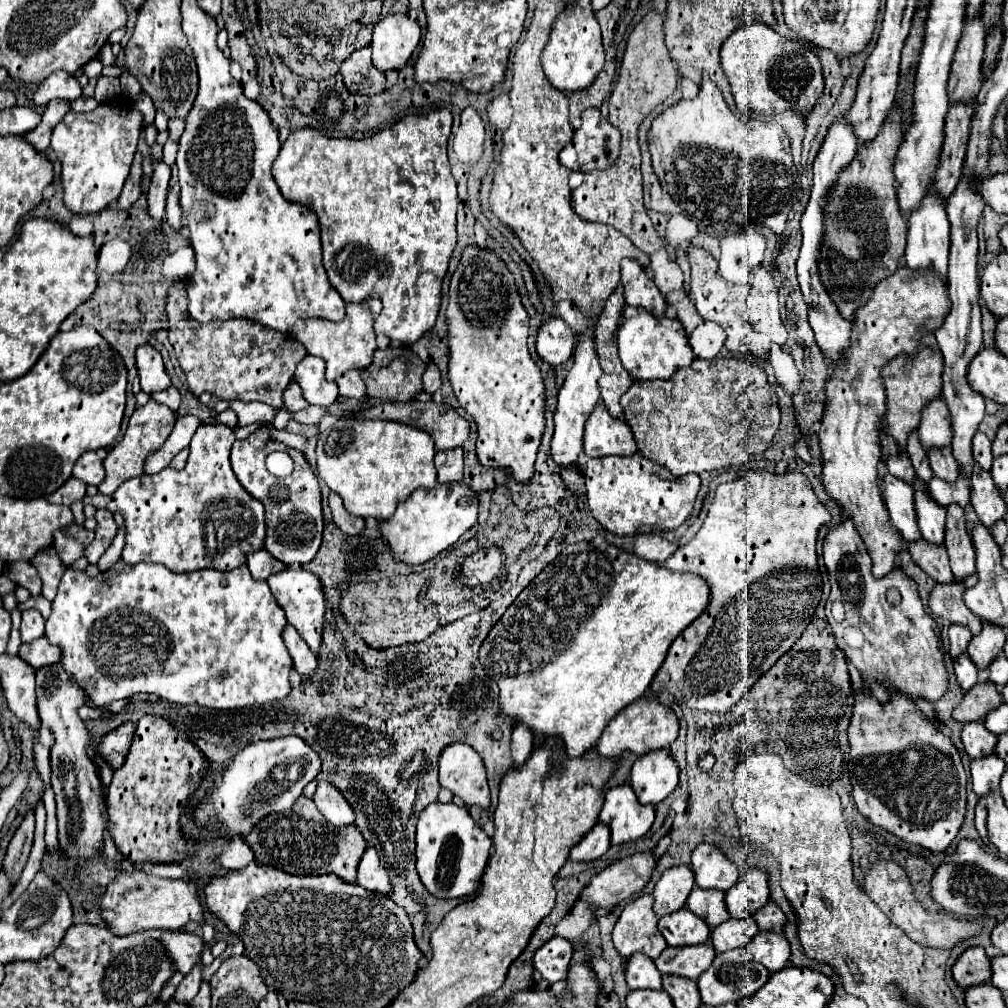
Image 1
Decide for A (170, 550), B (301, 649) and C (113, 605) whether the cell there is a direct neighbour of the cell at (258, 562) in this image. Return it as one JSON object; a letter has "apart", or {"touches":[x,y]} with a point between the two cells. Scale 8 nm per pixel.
{"A":{"touches":[246,555]},"B":"apart","C":{"touches":[252,575]}}

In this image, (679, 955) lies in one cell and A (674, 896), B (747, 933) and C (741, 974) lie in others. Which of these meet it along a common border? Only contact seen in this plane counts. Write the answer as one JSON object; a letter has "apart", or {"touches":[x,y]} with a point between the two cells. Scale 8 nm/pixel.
{"A":"apart","B":{"touches":[712,947]},"C":{"touches":[708,967]}}

